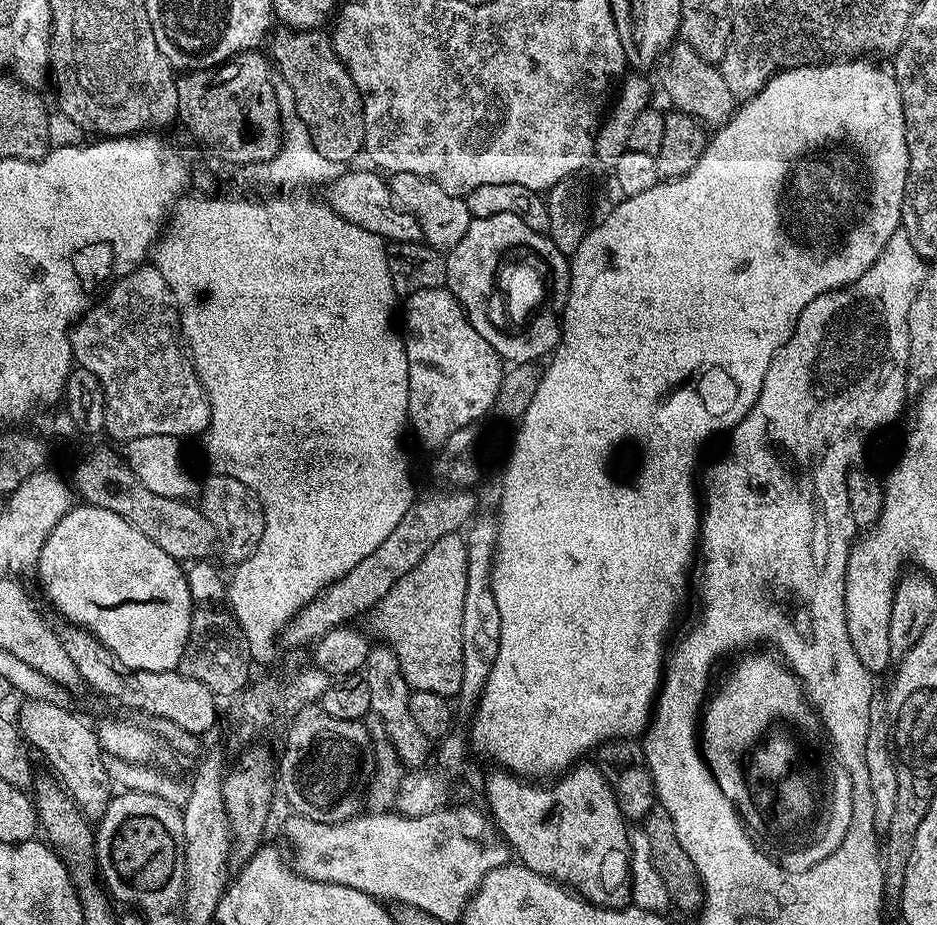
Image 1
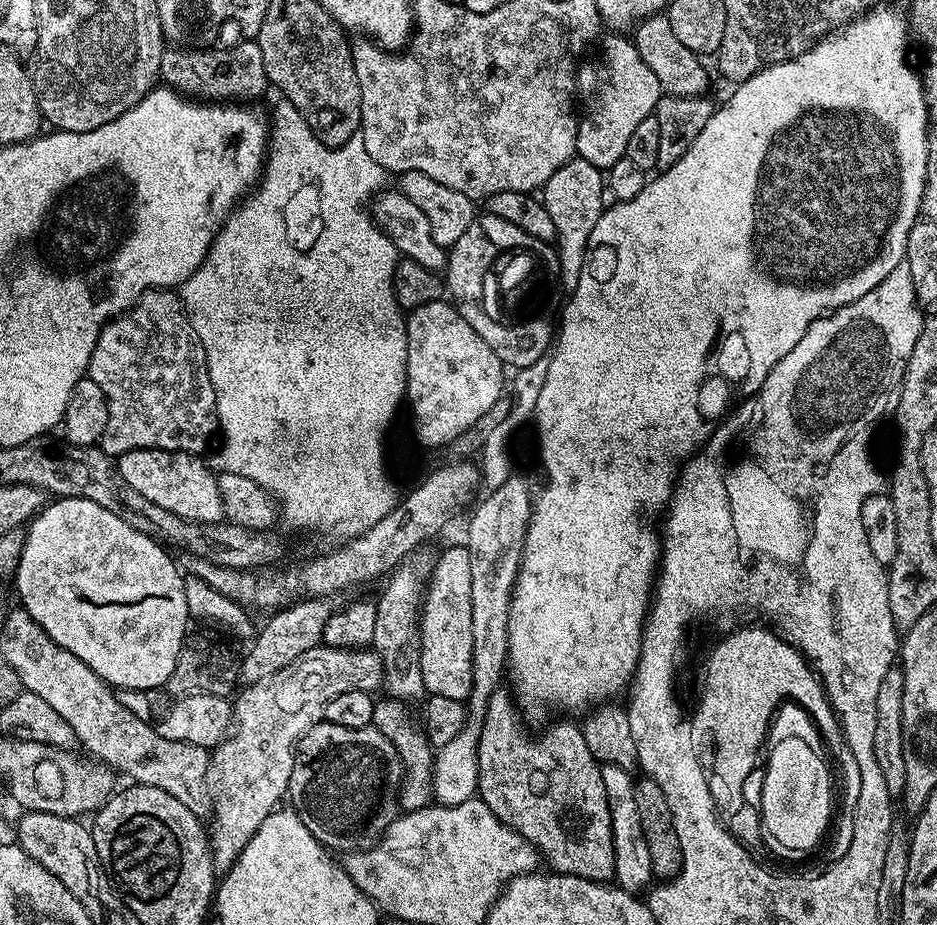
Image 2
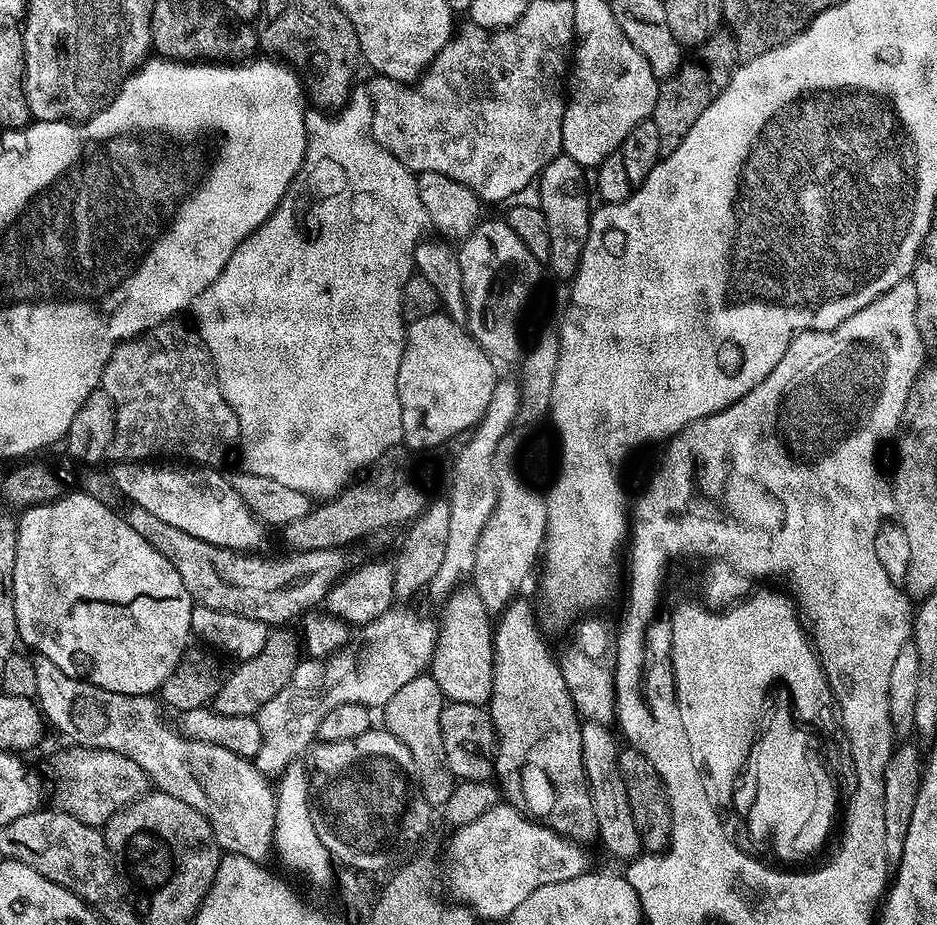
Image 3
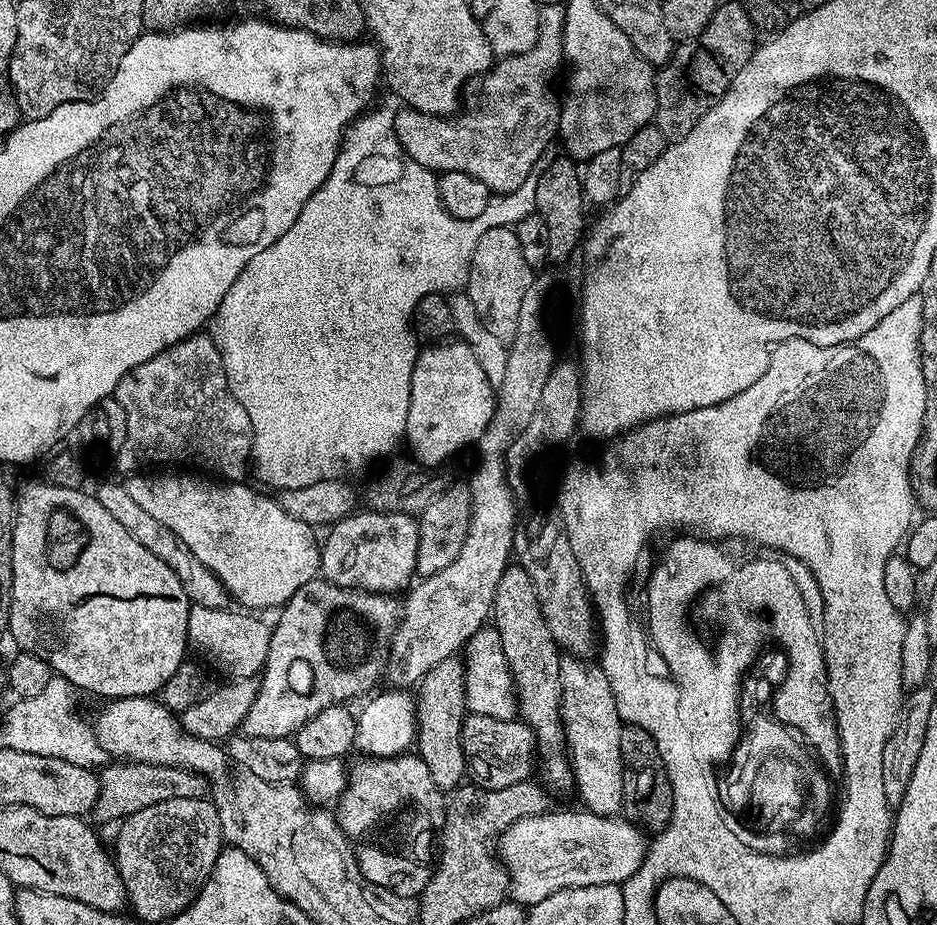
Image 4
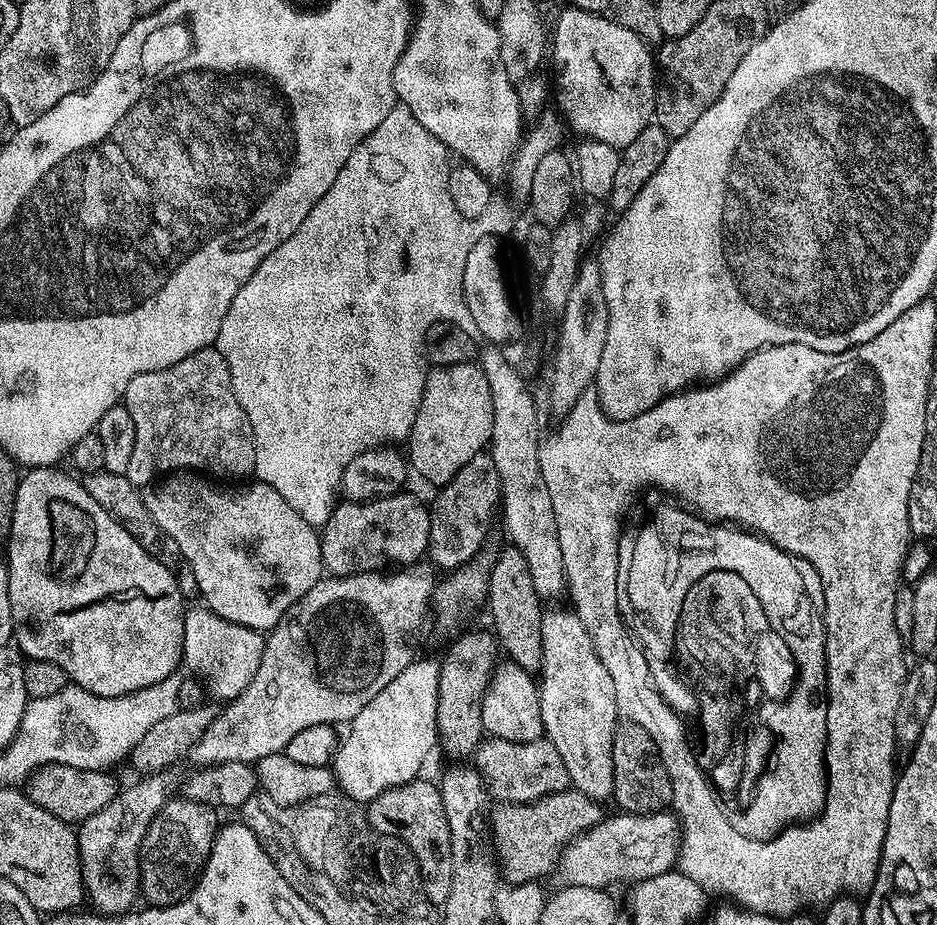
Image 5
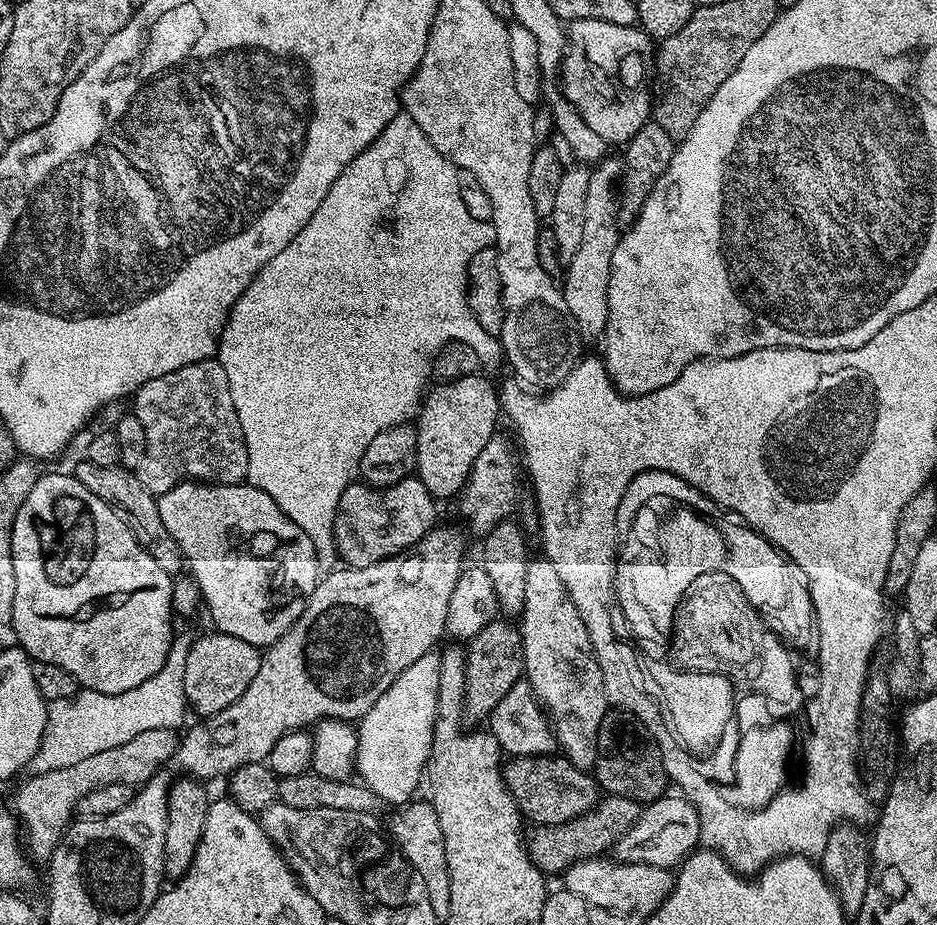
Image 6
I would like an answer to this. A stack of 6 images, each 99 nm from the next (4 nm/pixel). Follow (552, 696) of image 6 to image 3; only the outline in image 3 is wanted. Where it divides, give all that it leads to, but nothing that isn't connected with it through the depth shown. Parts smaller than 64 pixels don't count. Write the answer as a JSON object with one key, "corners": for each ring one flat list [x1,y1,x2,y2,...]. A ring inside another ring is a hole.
{"corners":[[593,720,581,723,580,729,582,766,590,786,590,802,594,802,594,818,598,818,599,843,604,843,604,848,610,855,617,856,623,862,631,862,641,855,642,849,638,826,634,826,634,814,630,814,630,798,626,798,626,782,622,782,617,737,609,725]]}

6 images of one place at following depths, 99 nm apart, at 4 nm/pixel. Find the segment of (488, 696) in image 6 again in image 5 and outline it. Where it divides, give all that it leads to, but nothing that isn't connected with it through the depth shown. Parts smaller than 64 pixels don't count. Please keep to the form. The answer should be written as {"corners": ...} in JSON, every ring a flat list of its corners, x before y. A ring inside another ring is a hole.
{"corners":[[491,631,464,632,440,660,440,677,436,694,436,739,439,751,449,756,449,761,464,762,473,755,486,733,482,726,482,698,492,681,498,663,498,641]]}

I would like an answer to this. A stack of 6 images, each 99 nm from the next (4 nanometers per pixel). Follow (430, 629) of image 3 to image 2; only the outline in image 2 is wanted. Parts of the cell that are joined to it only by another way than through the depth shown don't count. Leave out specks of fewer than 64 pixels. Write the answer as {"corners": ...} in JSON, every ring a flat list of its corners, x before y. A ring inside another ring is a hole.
{"corners":[[319,644,300,654,282,670,269,678,245,685,233,701,233,730,229,737,217,745,209,755,207,782,215,800,212,804,212,828,209,829,209,844,217,871,228,871,250,838,264,824,270,813,279,807,279,800,287,795,293,776,298,744,304,734,324,720,326,705,347,690,377,691,383,683,383,668,380,658,371,649,349,649]]}

